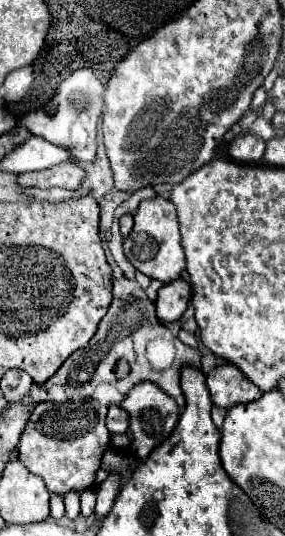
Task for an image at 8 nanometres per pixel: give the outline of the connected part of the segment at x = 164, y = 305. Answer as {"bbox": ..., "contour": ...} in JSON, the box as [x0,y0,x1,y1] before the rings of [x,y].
{"bbox":[155,278,191,322],"contour":[[[177,278],[169,284],[165,284],[159,290],[159,298],[155,302],[157,306],[157,318],[163,322],[175,322],[183,316],[187,310],[191,298],[191,286],[183,278]]]}

